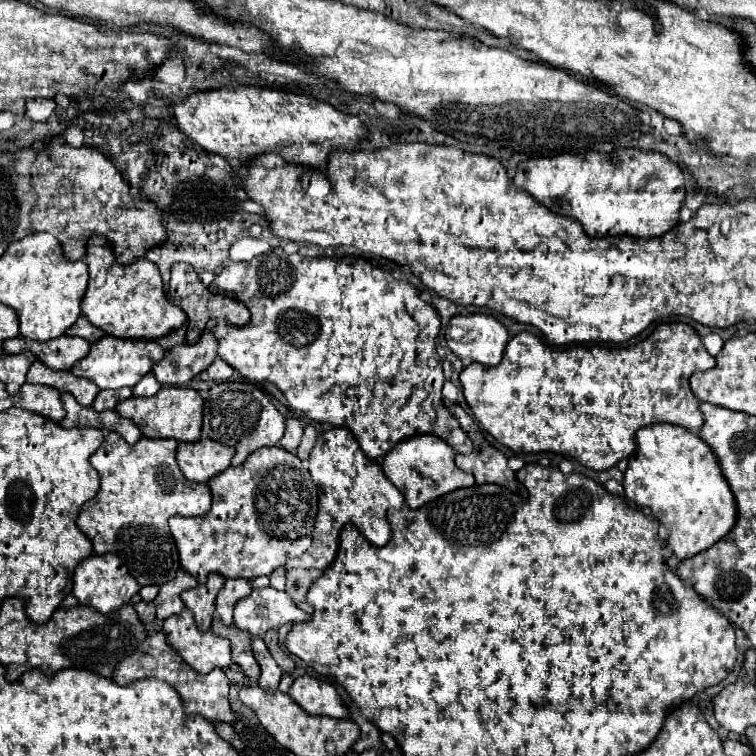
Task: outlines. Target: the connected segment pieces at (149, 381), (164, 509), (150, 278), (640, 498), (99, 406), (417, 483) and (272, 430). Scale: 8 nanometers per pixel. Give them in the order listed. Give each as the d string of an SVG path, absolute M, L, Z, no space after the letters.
M148 373L146 377L142 377L142 381L140 383L136 383L134 385L134 395L136 397L142 397L142 395L154 395L158 389L160 389L162 385L156 381L156 377L152 375L152 373Z
M106 433L100 449L90 457L92 467L100 475L98 495L80 509L76 519L78 529L90 537L98 555L118 555L138 585L164 585L180 569L178 549L168 529L168 519L174 515L196 517L204 515L210 505L208 485L190 483L176 463L178 441L146 439L128 445L118 433Z
M94 235L88 241L86 251L90 281L82 299L82 313L92 325L120 339L160 339L186 321L186 313L164 295L158 267L152 261L138 259L132 265L116 263L108 239L102 235Z
M670 423L646 425L636 431L636 451L624 471L624 495L638 507L648 507L666 529L666 545L680 561L720 541L736 523L736 503L720 475L708 445L684 427Z
M106 389L106 391L100 391L100 393L98 393L98 397L96 397L94 403L92 403L92 409L100 413L100 411L106 411L106 409L114 409L116 403L118 403L116 391Z
M420 435L420 437L410 437L408 441L402 441L400 445L396 445L396 449L392 449L392 453L388 453L384 457L382 469L384 469L386 477L404 495L406 505L410 509L418 509L418 507L426 505L428 501L442 497L444 493L474 485L474 477L456 467L454 455L456 455L454 449L446 441L440 441L440 437Z
M224 381L216 383L204 403L204 431L202 437L232 445L236 455L232 465L242 465L250 453L260 447L274 447L284 435L284 417L272 405L270 397L254 383L248 381Z

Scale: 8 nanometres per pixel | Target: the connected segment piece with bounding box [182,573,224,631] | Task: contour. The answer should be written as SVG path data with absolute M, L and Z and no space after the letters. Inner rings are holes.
M210 573L204 585L198 585L196 589L188 589L182 593L182 601L194 613L200 631L210 631L210 623L214 619L214 601L222 585L224 577L220 577L218 573Z

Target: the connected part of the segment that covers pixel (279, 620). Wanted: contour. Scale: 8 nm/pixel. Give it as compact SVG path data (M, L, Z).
M274 587L252 589L250 595L246 595L234 605L234 625L256 637L262 637L268 629L278 629L286 623L302 623L302 621L308 621L308 615L294 605L294 601L286 591L278 591Z

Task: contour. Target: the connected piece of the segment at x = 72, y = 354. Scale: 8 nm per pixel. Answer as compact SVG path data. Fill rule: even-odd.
M62 335L62 337L46 341L46 343L30 341L26 337L16 337L16 339L4 341L4 351L6 353L30 351L40 361L44 361L48 367L68 371L68 369L72 369L72 365L76 361L80 361L80 359L84 359L84 355L88 355L90 343L80 337L68 337L68 335Z

